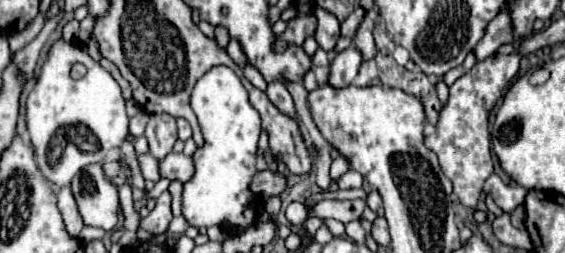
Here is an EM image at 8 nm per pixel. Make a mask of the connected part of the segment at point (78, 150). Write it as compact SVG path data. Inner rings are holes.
M56 41L42 65L40 77L28 95L26 123L34 147L34 159L40 173L56 189L70 185L72 177L86 165L102 163L106 153L120 147L128 135L128 115L124 97L114 77L100 67L78 43ZM82 61L88 73L74 81L70 67Z

